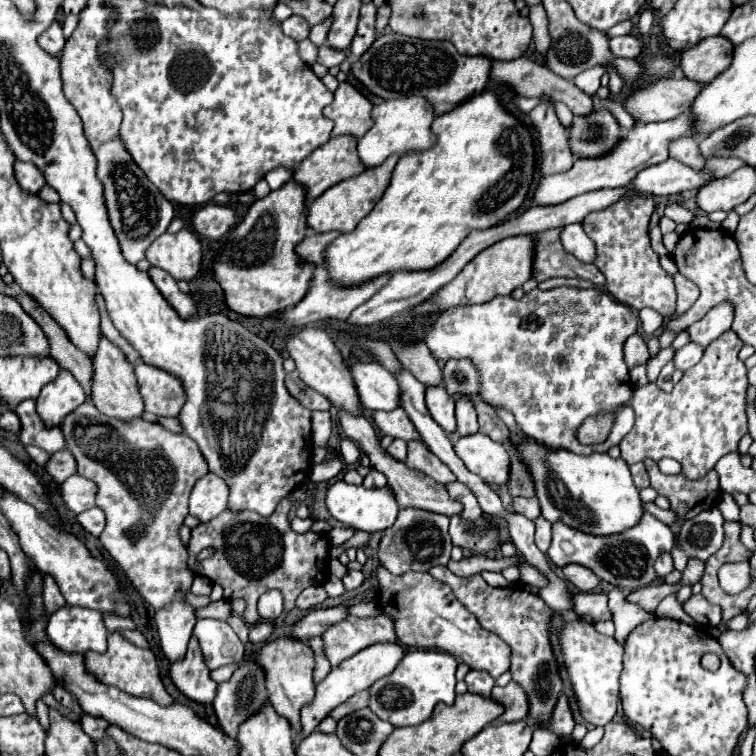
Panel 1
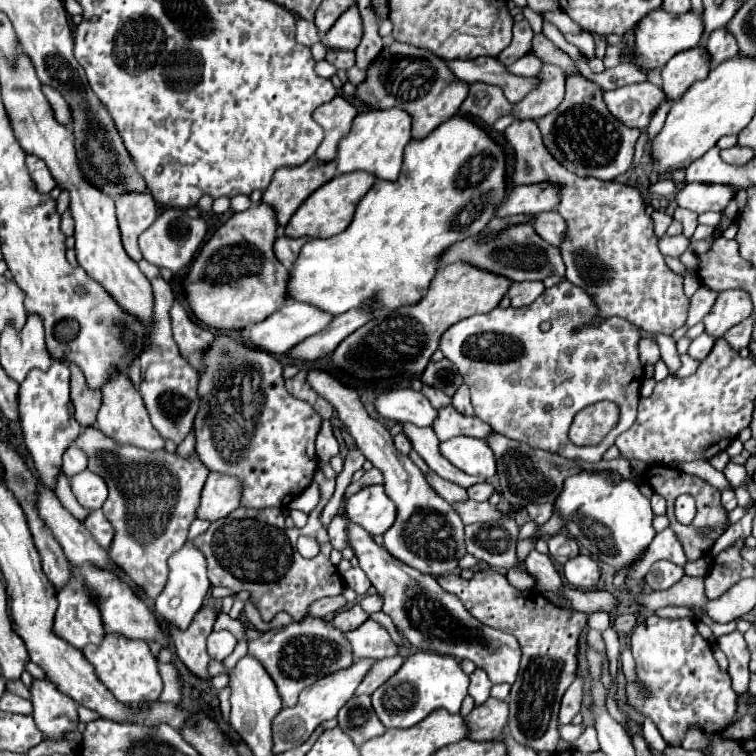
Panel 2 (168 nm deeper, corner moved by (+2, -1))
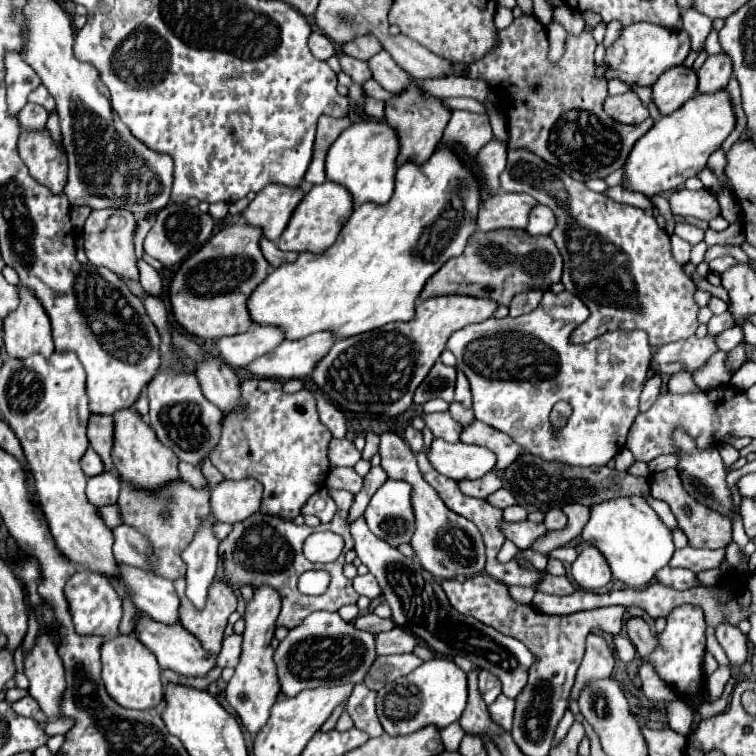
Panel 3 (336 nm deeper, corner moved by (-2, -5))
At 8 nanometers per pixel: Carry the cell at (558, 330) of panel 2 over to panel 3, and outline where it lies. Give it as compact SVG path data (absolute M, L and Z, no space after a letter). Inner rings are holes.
M546 291L540 305L528 315L516 319L490 317L482 323L462 327L448 339L448 349L458 359L456 367L462 369L470 381L476 419L510 435L528 453L544 461L558 461L574 467L606 465L624 447L626 435L638 415L638 397L652 357L644 331L612 331L594 337L594 341L586 345L570 343L572 331L584 323L586 317L588 307L574 293ZM558 401L568 401L572 405L572 415L568 423L556 431L550 423L550 411Z

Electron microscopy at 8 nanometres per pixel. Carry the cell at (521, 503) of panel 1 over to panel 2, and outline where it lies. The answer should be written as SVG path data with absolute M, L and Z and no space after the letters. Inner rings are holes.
M534 503L534 505L528 505L526 511L528 511L530 519L540 527L540 525L544 525L544 523L552 517L554 507L552 507L552 503L544 503L544 505L536 505L536 503Z

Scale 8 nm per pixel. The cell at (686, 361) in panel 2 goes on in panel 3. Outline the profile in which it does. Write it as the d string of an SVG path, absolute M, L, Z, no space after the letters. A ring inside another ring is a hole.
M718 351L716 355L712 355L710 361L694 373L694 383L700 389L712 389L714 385L728 385L734 371L728 369L726 357L728 357L726 351Z

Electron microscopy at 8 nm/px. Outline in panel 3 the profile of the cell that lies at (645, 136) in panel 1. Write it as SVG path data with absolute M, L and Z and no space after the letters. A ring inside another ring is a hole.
M498 193L480 203L480 213L476 217L478 231L494 231L502 227L526 229L528 213L536 201L526 193Z

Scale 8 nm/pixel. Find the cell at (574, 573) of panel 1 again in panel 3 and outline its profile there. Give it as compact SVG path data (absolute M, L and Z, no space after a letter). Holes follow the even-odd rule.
M588 545L572 563L572 577L580 589L596 591L596 589L602 589L612 579L612 573L602 553L598 553L594 545Z

